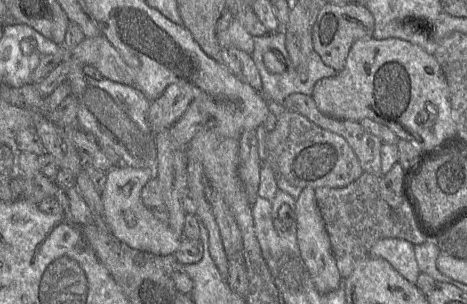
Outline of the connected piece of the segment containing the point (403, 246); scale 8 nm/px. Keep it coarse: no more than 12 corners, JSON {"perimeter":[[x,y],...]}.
{"perimeter":[[382,239],[368,257],[388,261],[416,285],[421,271],[412,243]]}

